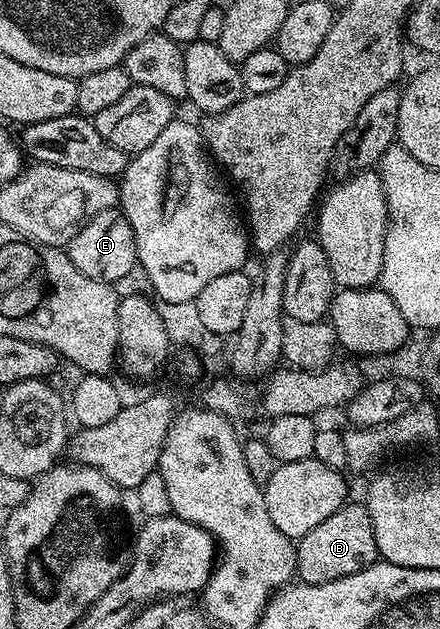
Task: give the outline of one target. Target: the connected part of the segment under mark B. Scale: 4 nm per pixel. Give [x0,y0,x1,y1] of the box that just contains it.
[295,500,378,584]

